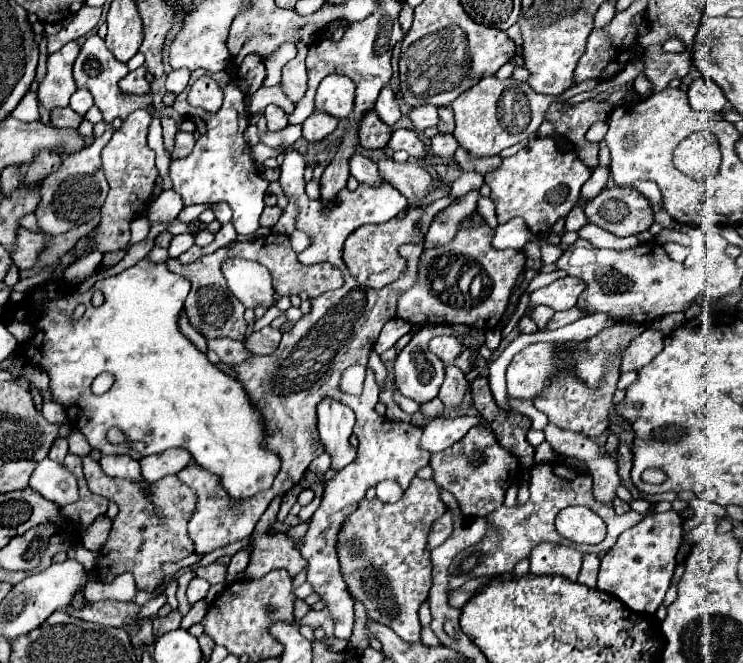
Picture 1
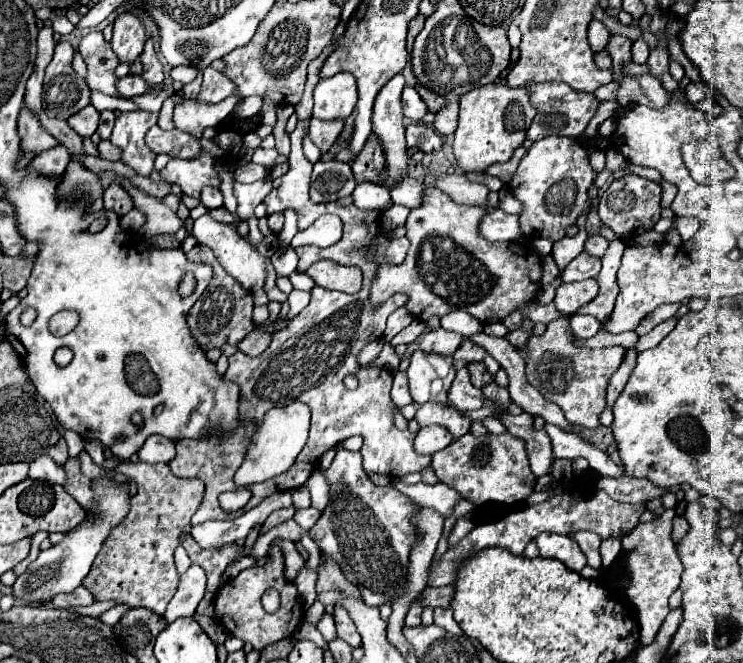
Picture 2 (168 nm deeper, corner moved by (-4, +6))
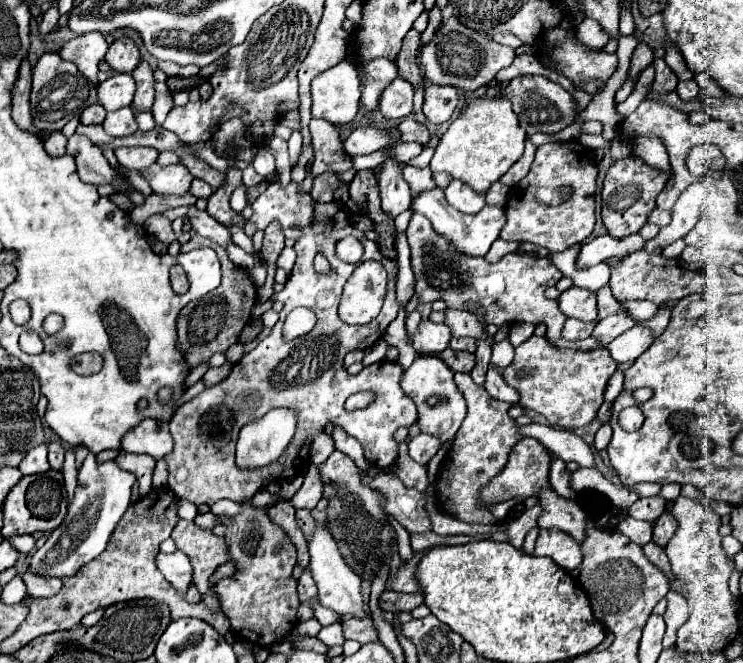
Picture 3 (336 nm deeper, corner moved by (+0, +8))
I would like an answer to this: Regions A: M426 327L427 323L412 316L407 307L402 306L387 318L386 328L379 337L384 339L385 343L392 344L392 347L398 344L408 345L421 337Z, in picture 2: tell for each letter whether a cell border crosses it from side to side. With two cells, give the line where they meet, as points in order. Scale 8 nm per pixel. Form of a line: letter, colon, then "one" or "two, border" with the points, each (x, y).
A: two, border (414, 317), (408, 325), (402, 328), (388, 342)

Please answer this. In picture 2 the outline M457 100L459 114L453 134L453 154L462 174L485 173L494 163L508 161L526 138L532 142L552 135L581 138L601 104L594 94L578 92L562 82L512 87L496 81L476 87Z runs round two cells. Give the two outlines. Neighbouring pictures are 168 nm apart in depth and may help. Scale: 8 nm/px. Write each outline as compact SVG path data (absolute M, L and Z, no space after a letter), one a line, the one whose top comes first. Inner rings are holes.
M496 81L470 90L457 99L459 114L454 135L453 154L462 174L485 173L494 163L506 162L514 149L527 138L528 129L537 113L528 99L527 85L512 87Z
M562 82L528 83L527 91L529 101L537 109L527 133L527 139L532 142L552 135L581 138L601 104L594 94L578 92Z

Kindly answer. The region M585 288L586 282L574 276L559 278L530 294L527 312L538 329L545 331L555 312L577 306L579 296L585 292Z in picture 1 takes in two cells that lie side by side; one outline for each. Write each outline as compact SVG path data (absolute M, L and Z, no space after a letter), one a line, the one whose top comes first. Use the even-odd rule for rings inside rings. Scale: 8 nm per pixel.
M574 276L559 278L549 286L544 286L530 294L527 312L543 305L552 308L555 312L564 311L577 306L579 296L585 292L586 282Z
M540 305L530 312L530 318L538 325L539 330L545 331L554 313L555 310L552 310L552 308Z

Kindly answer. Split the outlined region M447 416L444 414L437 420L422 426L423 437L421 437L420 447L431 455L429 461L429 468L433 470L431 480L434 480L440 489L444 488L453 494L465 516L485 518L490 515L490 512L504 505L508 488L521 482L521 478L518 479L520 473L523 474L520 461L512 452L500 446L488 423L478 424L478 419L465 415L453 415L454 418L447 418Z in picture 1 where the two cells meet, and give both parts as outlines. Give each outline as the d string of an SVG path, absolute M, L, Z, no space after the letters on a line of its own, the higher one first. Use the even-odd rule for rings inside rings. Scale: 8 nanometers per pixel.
M444 414L437 420L433 420L426 426L422 426L423 437L420 447L431 454L442 452L459 442L470 428L478 425L478 419L465 415L453 415L447 418Z
M485 422L470 428L468 433L459 442L450 446L450 448L437 452L437 454L431 454L429 468L433 470L431 480L434 480L440 489L449 490L456 502L458 502L458 506L460 506L460 510L462 510L464 515L473 518L485 518L490 515L490 512L494 512L497 508L502 507L508 488L516 483L520 483L521 478L518 479L518 476L520 476L520 473L523 474L518 457L500 446L494 431Z

